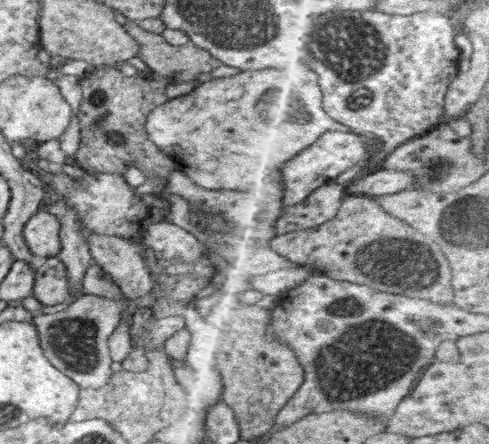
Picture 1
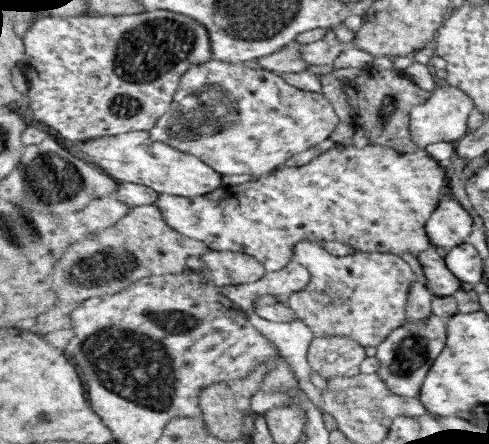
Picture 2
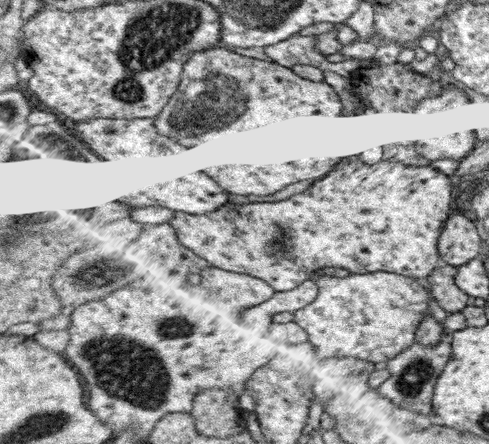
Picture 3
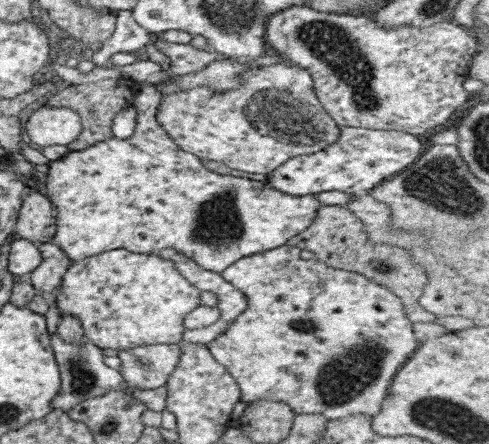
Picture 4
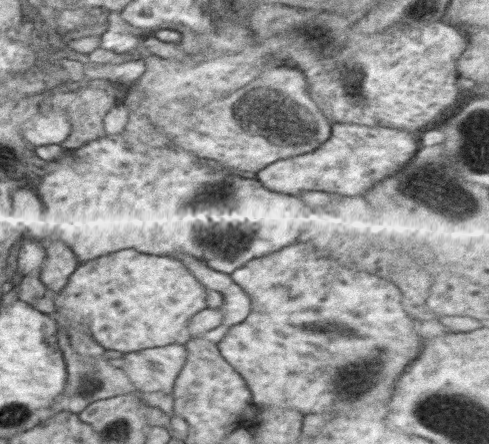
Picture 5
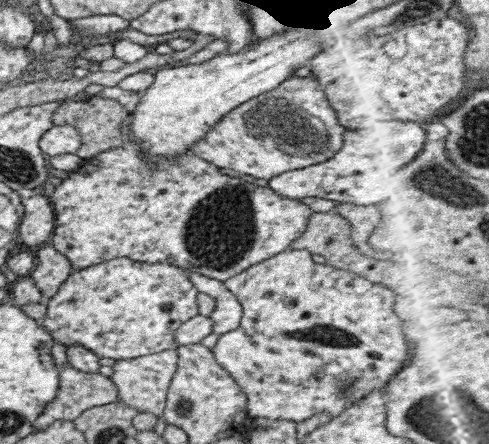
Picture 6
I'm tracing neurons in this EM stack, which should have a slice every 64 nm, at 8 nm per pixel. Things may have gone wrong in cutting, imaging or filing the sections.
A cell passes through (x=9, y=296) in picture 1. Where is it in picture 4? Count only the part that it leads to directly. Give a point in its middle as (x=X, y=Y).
(x=23, y=256)

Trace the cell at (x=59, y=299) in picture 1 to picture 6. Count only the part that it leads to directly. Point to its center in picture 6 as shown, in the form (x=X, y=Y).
(x=53, y=269)

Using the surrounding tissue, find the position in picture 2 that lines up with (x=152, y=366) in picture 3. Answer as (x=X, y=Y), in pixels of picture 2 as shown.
(x=158, y=365)

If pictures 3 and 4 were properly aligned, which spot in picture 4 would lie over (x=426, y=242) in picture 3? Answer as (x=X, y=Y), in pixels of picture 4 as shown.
(x=70, y=223)

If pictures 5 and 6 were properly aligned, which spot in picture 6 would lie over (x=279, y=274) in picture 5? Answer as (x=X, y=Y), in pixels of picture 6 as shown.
(x=273, y=281)

